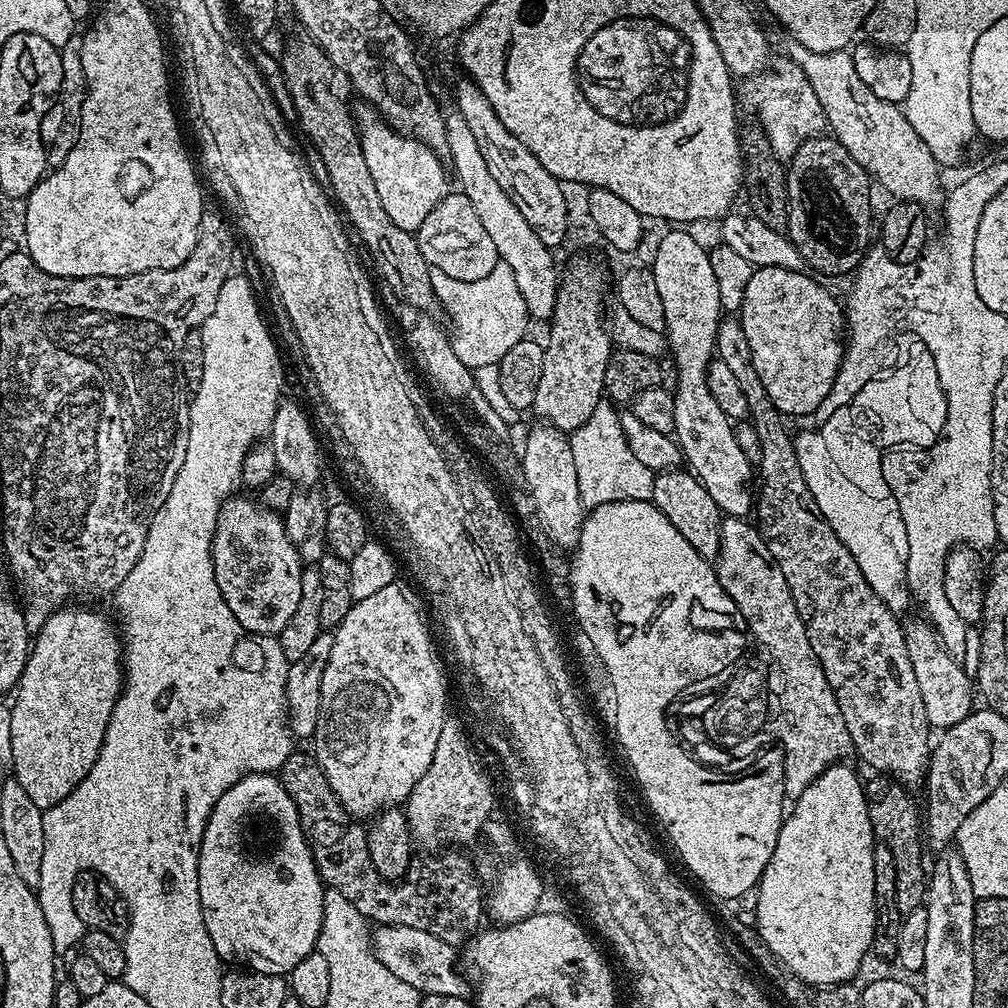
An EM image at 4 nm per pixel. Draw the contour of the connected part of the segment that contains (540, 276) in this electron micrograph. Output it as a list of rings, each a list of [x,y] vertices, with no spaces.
[[[455,106],[447,109],[444,125],[448,131],[448,147],[446,150],[448,154],[452,154],[452,172],[455,177],[458,176],[460,191],[469,198],[470,204],[474,207],[474,212],[481,219],[482,226],[486,229],[486,234],[493,239],[494,248],[500,256],[499,261],[510,266],[510,270],[514,272],[515,282],[518,285],[518,290],[521,291],[522,300],[526,304],[529,317],[533,321],[549,321],[555,310],[555,300],[560,283],[560,272],[556,270],[553,251],[538,238],[538,234],[534,233],[534,228],[523,217],[518,206],[514,206],[510,196],[495,181],[494,174],[487,167],[486,158],[482,158],[482,150],[478,150],[478,141],[474,138],[474,133],[470,131],[470,126],[466,126],[466,118],[462,118],[462,114]]]

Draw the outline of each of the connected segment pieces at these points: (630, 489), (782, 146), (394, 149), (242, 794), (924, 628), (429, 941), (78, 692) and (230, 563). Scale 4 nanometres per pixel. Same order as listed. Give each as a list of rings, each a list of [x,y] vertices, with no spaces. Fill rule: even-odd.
[[[601,402],[590,418],[571,433],[570,439],[574,450],[574,470],[578,470],[578,494],[585,509],[623,500],[651,501],[656,476],[634,458],[630,442],[626,442],[626,434],[620,425],[620,412],[611,403]]]
[[[785,59],[783,63],[784,65],[777,72],[765,70],[756,76],[743,77],[738,84],[738,104],[743,111],[745,108],[746,111],[756,115],[753,116],[755,123],[760,124],[764,133],[770,138],[776,155],[788,162],[798,150],[798,146],[802,146],[802,142],[812,140],[825,131],[826,121],[822,102],[818,102],[818,94],[814,94],[814,86],[810,86],[810,78],[806,78],[804,71],[793,60]]]
[[[357,103],[354,116],[358,121],[360,145],[362,154],[366,154],[366,166],[370,170],[370,178],[374,178],[378,198],[382,198],[382,210],[390,214],[394,226],[402,226],[402,230],[416,233],[422,222],[426,222],[430,210],[434,210],[440,199],[448,195],[449,169],[446,164],[444,169],[441,157],[427,148],[421,140],[395,132],[371,104]]]
[[[252,772],[234,782],[210,814],[198,858],[202,918],[221,961],[237,960],[240,963],[237,965],[245,969],[287,977],[302,958],[317,951],[325,889],[312,856],[312,846],[300,825],[296,803],[284,783],[266,772]]]
[[[916,618],[916,628],[912,628],[912,636],[904,636],[908,643],[908,653],[914,666],[914,678],[918,678],[918,691],[922,693],[922,706],[926,706],[926,718],[933,729],[952,728],[962,718],[966,718],[974,710],[974,680],[963,672],[961,661],[953,660],[937,639],[931,623]]]
[[[382,924],[373,927],[370,935],[372,941],[372,952],[376,955],[379,962],[382,962],[382,964],[390,970],[390,974],[395,974],[397,978],[402,978],[402,980],[406,982],[406,986],[414,986],[414,990],[418,990],[426,996],[429,996],[430,994],[450,994],[451,996],[467,997],[469,995],[468,984],[464,981],[463,974],[456,969],[456,956],[458,960],[458,952],[455,952],[455,950],[451,948],[453,945],[449,943],[449,941],[443,940],[442,938],[434,938],[434,934],[426,934],[426,930],[414,930],[414,926],[398,926],[397,924]]]
[[[59,608],[35,633],[30,644],[28,661],[14,689],[16,701],[10,707],[10,765],[11,775],[26,790],[38,807],[53,808],[66,798],[90,774],[94,758],[102,750],[106,738],[106,726],[110,726],[110,714],[124,686],[124,662],[122,636],[117,625],[112,624],[100,612],[92,608]]]
[[[233,494],[220,505],[216,529],[212,532],[212,565],[218,590],[230,606],[234,618],[247,632],[256,636],[276,636],[290,622],[302,598],[302,574],[305,565],[292,539],[286,534],[279,511],[272,511],[259,499]]]

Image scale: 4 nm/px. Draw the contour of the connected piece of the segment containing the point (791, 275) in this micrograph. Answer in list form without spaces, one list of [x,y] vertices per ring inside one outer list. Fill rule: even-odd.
[[[756,268],[738,313],[754,353],[754,370],[784,418],[808,416],[826,404],[844,357],[846,312],[819,282],[804,270]]]

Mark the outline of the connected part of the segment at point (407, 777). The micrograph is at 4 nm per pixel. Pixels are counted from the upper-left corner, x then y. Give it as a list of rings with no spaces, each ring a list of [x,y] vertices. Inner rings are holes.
[[[395,582],[388,586],[382,588],[382,590],[375,591],[370,598],[362,598],[361,600],[355,601],[350,609],[349,613],[346,614],[346,618],[342,619],[340,625],[334,629],[334,646],[330,650],[330,662],[326,662],[326,674],[322,674],[322,694],[320,695],[320,717],[318,718],[318,726],[316,727],[316,734],[314,737],[314,743],[316,743],[316,748],[314,747],[314,755],[316,761],[322,766],[322,770],[326,774],[326,778],[330,782],[330,790],[334,790],[334,794],[338,798],[338,802],[344,807],[348,812],[349,816],[353,818],[364,818],[360,816],[368,816],[367,818],[372,818],[377,815],[381,810],[385,808],[391,808],[393,806],[400,806],[407,801],[408,795],[414,790],[414,786],[418,782],[418,778],[422,778],[422,774],[426,774],[426,770],[430,766],[430,762],[434,758],[434,746],[438,746],[438,734],[442,734],[442,726],[446,717],[449,715],[448,712],[448,688],[444,685],[444,672],[440,669],[440,664],[436,661],[436,652],[432,649],[432,636],[428,633],[428,628],[424,625],[424,620],[426,622],[425,613],[422,611],[420,613],[420,608],[418,605],[412,601],[412,596],[408,592],[404,592],[404,588],[400,585],[400,582]]]

